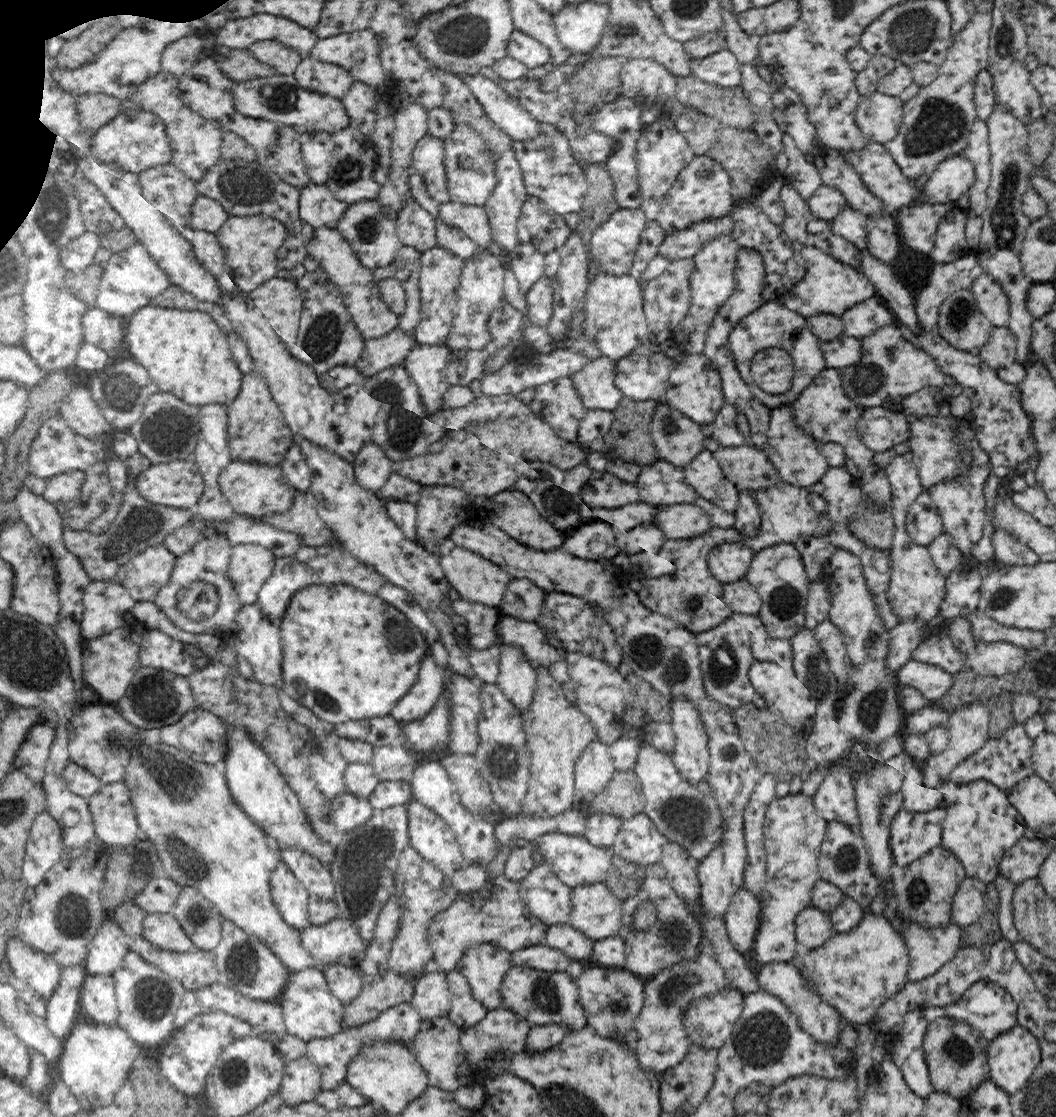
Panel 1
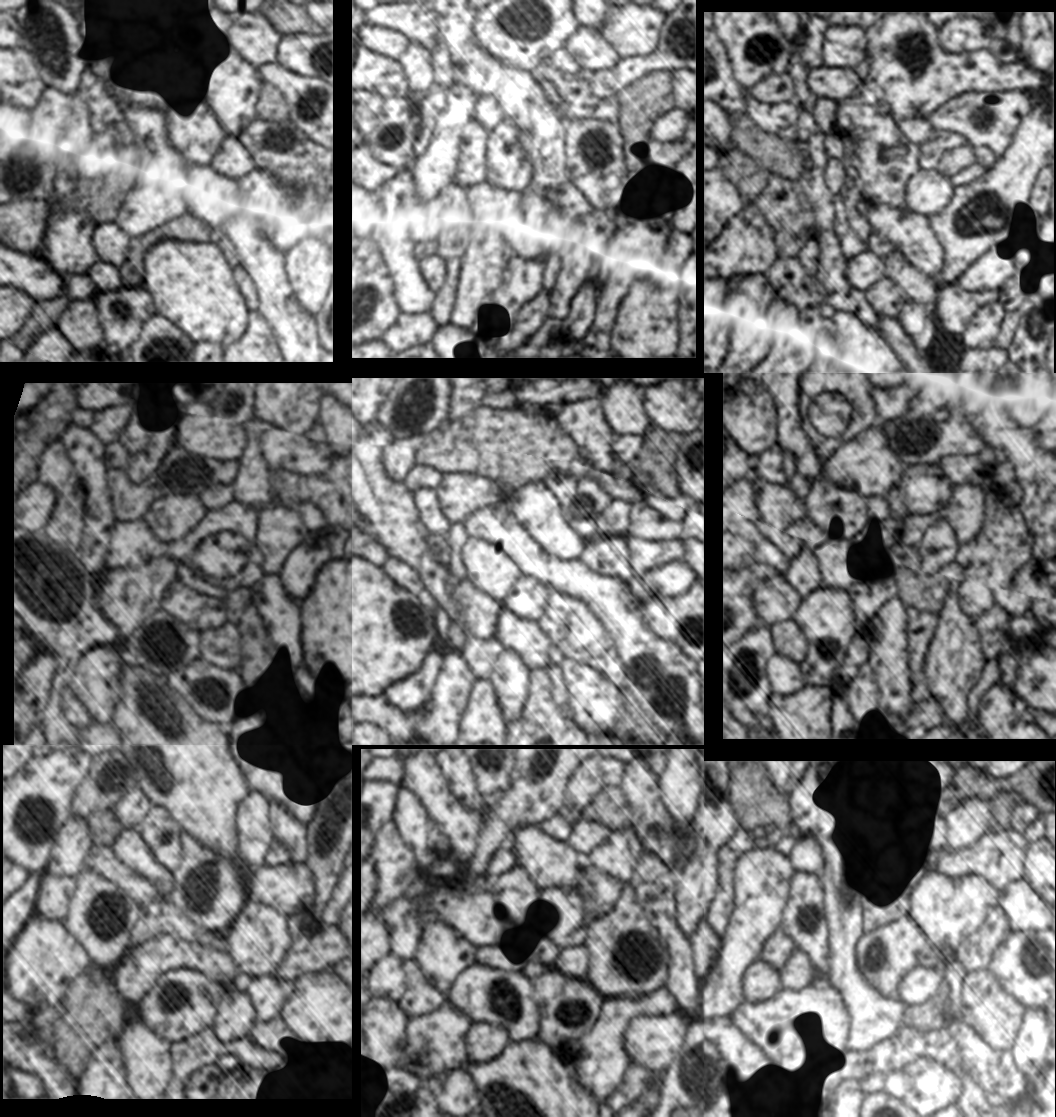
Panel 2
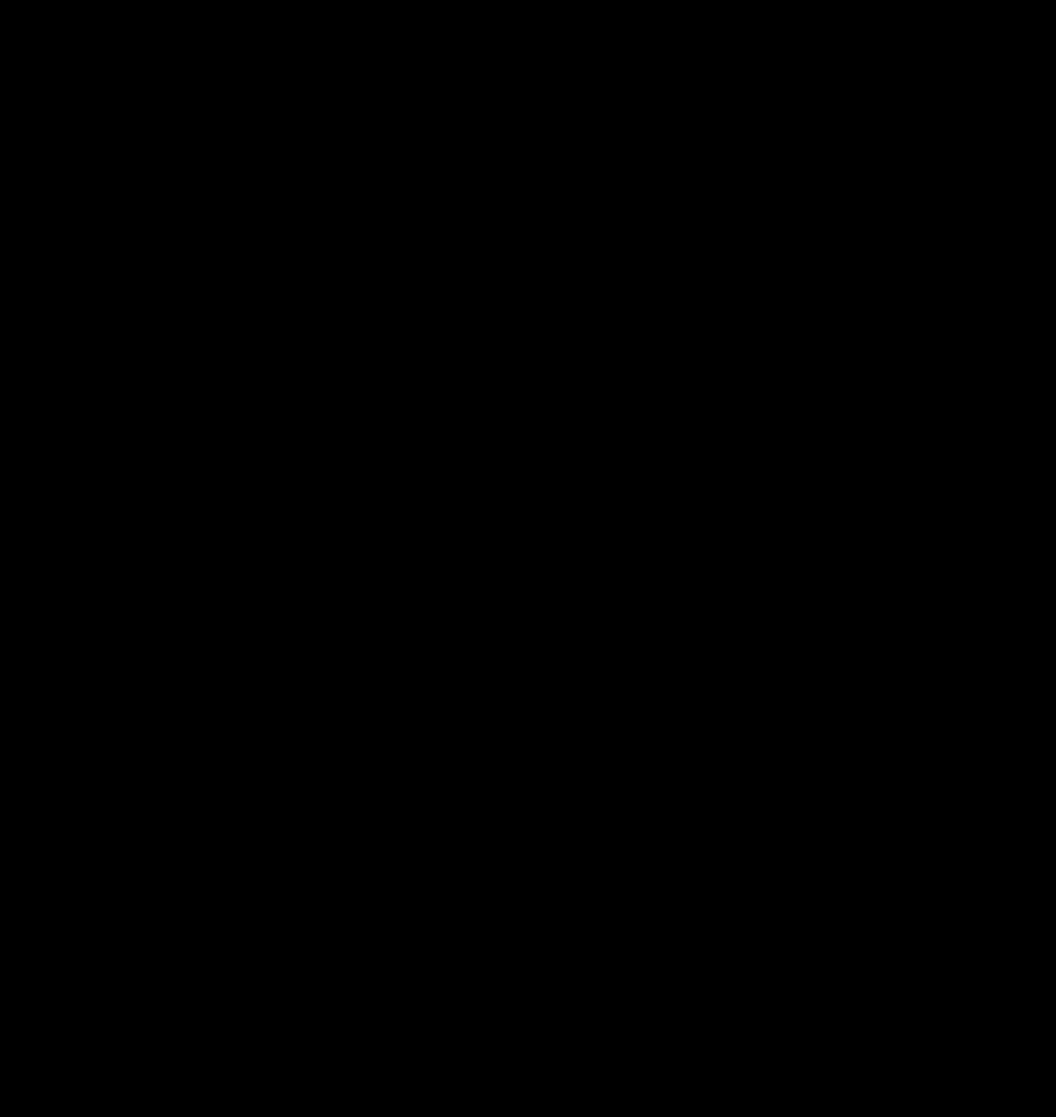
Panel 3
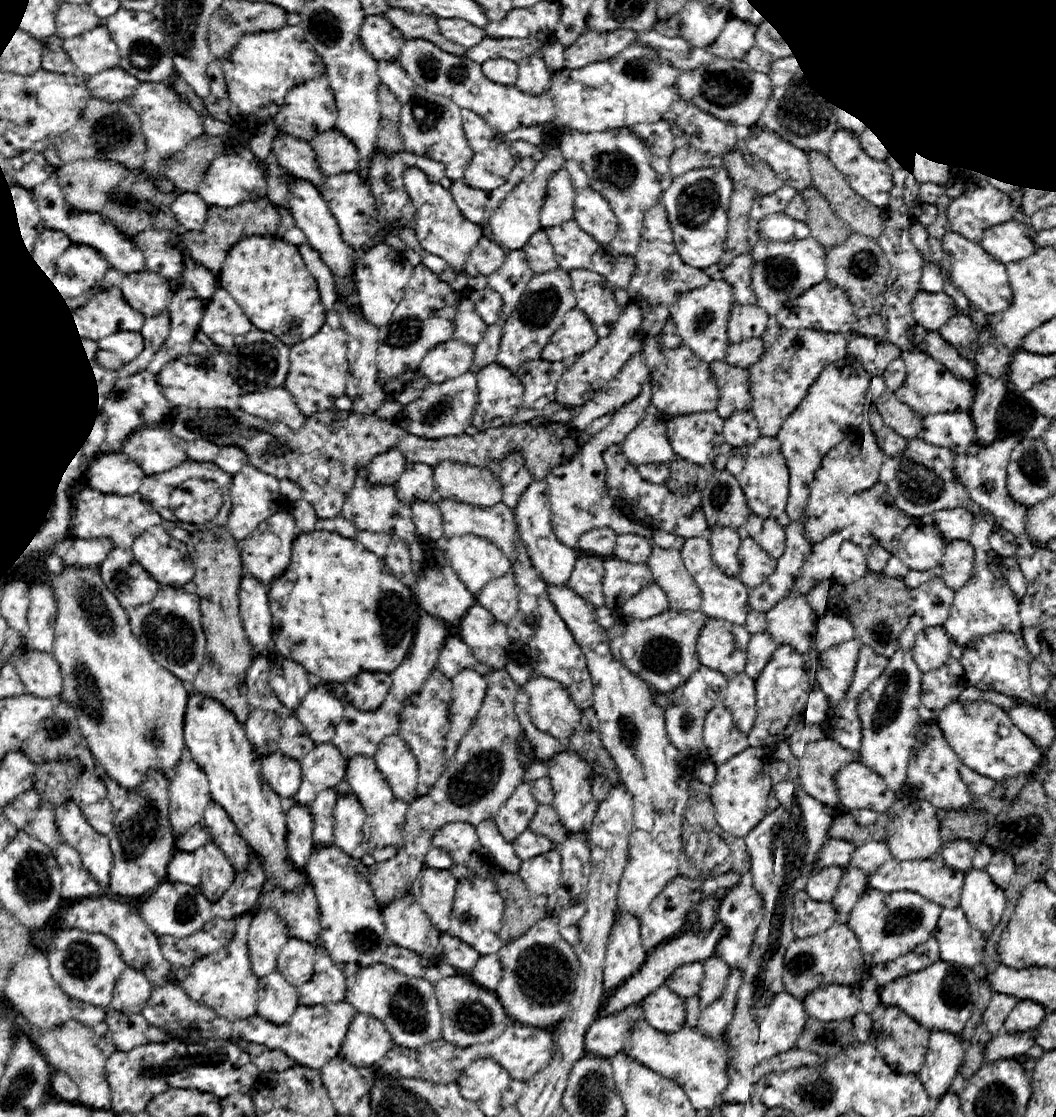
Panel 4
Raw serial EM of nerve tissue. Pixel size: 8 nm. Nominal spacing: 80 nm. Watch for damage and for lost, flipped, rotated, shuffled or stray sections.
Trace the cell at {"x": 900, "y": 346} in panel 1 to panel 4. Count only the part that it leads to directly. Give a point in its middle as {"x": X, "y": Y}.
{"x": 922, "y": 481}

